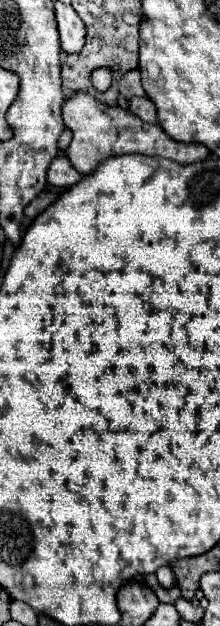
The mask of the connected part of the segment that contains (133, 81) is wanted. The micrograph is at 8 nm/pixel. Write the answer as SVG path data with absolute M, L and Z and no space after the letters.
M129 70L121 80L119 80L119 92L129 98L129 96L145 96L143 86L141 86L141 72L139 70Z

